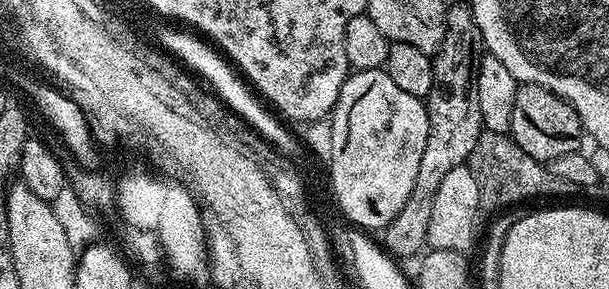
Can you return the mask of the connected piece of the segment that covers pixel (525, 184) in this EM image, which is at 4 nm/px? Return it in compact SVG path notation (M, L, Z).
M484 131L467 163L477 180L479 209L492 215L509 207L524 203L537 196L573 196L580 193L575 182L568 182L551 174L540 160L525 154L508 133Z

